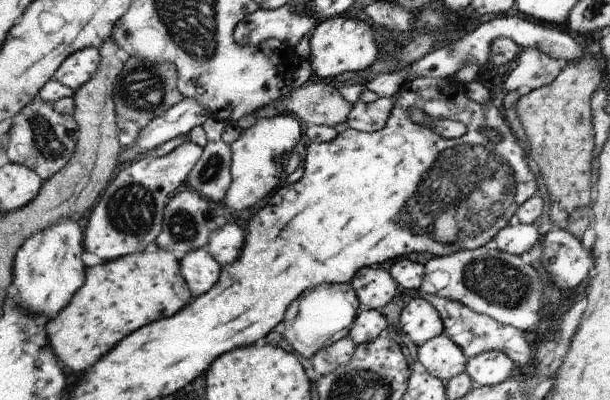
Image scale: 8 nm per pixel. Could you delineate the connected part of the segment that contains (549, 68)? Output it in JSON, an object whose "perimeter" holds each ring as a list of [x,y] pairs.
{"perimeter":[[[521,47],[517,65],[503,83],[503,89],[508,92],[520,87],[540,89],[553,83],[562,68],[563,63],[559,59],[545,55],[535,47]]]}

